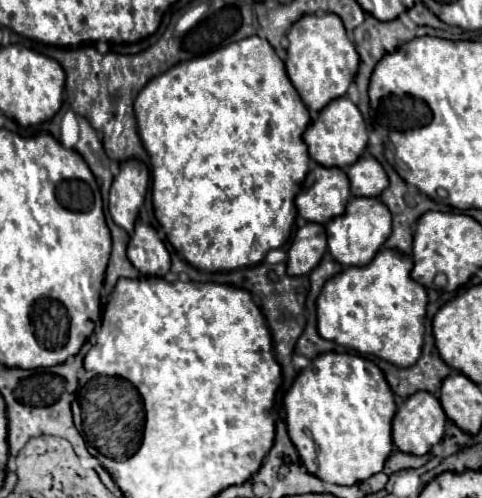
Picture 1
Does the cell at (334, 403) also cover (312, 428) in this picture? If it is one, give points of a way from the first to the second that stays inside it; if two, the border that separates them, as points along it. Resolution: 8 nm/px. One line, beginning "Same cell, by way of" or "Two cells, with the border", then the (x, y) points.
Same cell, by way of (331, 422)

